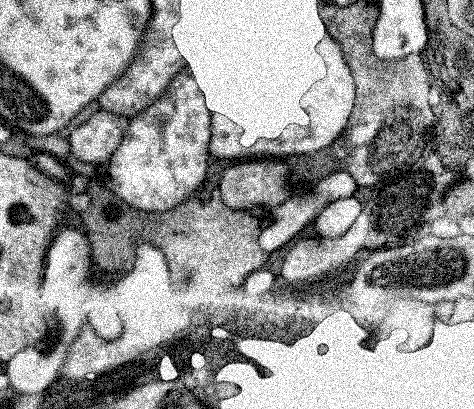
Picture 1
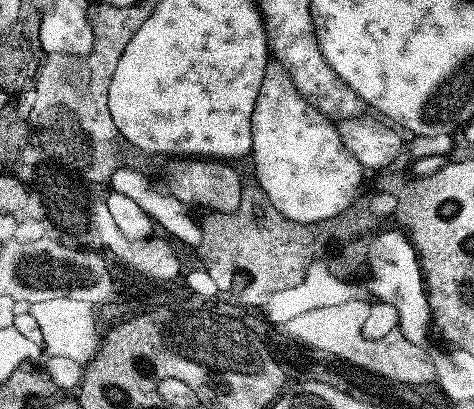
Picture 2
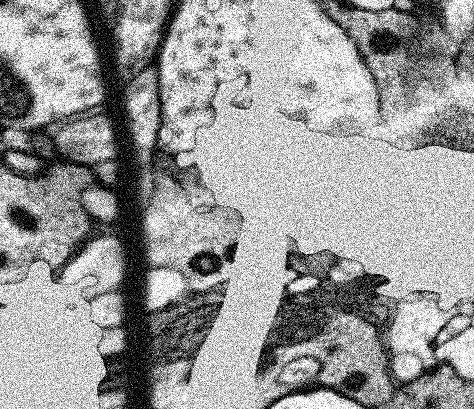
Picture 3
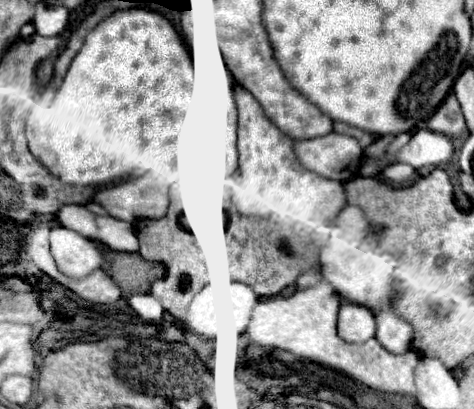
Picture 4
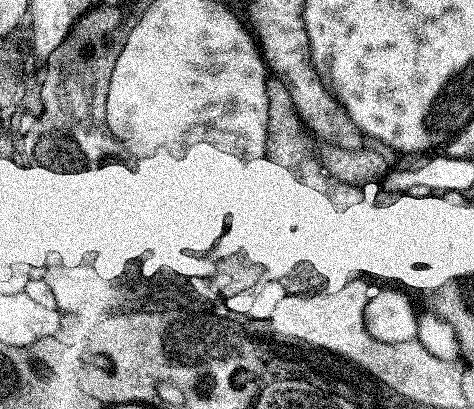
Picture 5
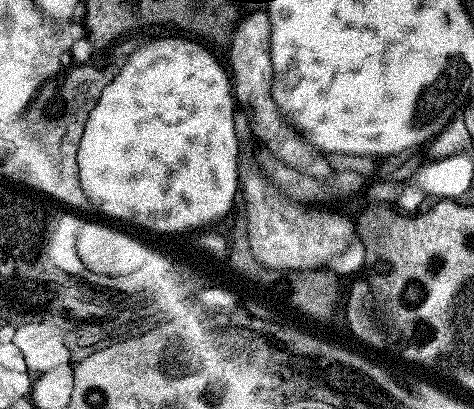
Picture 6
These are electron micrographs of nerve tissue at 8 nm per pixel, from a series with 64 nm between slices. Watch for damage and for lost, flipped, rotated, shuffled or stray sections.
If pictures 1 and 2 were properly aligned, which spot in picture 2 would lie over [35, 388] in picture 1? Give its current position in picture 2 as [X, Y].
[452, 388]

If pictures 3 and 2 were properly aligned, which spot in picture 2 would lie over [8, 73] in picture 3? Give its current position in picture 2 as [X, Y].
[453, 71]

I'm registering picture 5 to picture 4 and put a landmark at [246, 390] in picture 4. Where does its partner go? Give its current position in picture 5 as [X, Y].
[263, 364]

